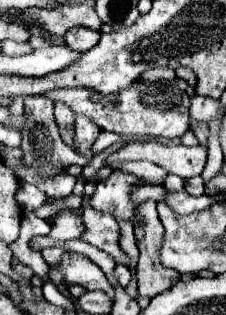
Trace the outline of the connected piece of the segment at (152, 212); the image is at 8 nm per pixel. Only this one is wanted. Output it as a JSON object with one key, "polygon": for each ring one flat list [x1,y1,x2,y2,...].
{"polygon":[[144,201,138,209,137,220,143,226,141,255,137,263,137,283,141,297,155,297,179,281,179,273,159,263,159,249,163,239,163,225,159,223,155,201]]}

